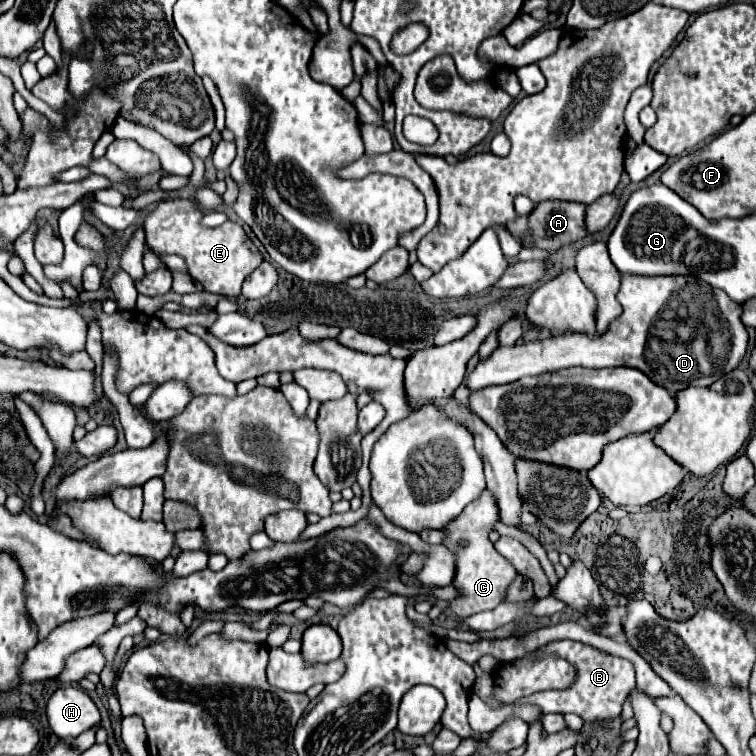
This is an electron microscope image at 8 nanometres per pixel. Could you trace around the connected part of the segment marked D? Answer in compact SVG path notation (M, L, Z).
M623 276L621 290L617 294L623 304L623 314L603 334L563 334L541 338L537 342L523 342L513 348L497 348L487 360L479 362L475 370L467 376L467 386L471 390L481 390L485 386L511 384L523 376L539 376L545 372L557 372L561 368L585 366L585 368L613 368L613 366L631 366L645 372L655 384L667 388L671 394L687 386L711 386L727 372L735 370L747 350L747 330L741 322L743 306L731 302L731 298L695 276Z

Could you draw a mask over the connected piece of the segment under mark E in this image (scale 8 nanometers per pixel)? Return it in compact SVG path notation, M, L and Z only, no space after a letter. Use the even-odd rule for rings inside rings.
M175 198L175 200L159 202L157 208L145 216L147 246L151 246L155 252L181 256L191 276L199 280L207 292L223 294L229 298L239 296L243 280L255 268L259 268L259 264L263 262L263 254L253 252L249 248L249 236L239 224L227 220L219 228L203 228L199 224L201 218L203 212L191 200Z

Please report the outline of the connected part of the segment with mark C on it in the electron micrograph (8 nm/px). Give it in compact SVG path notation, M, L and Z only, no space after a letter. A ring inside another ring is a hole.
M485 488L483 496L479 496L479 500L467 504L467 508L461 512L461 516L451 520L451 524L447 524L447 528L443 528L445 530L443 546L455 554L455 578L453 578L451 586L459 590L459 596L449 600L449 608L451 608L451 614L457 618L467 618L471 614L491 610L497 604L501 604L507 594L507 588L519 574L511 562L507 562L503 556L497 554L495 546L489 540L489 534L495 530L497 522L501 522L497 500ZM461 540L467 540L469 546L461 548L459 546Z

